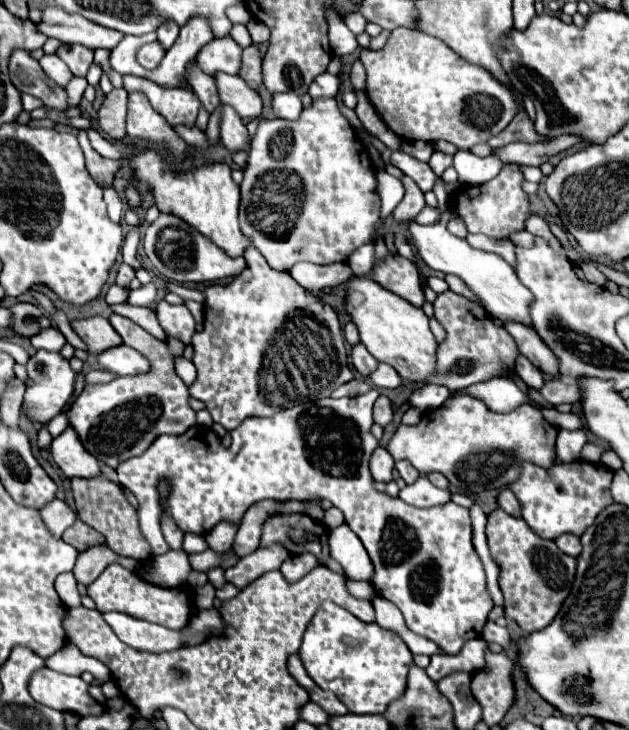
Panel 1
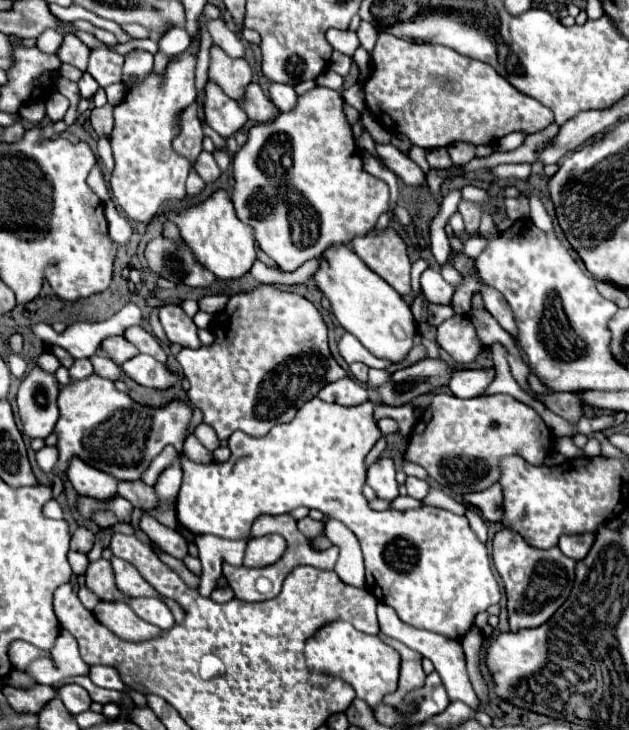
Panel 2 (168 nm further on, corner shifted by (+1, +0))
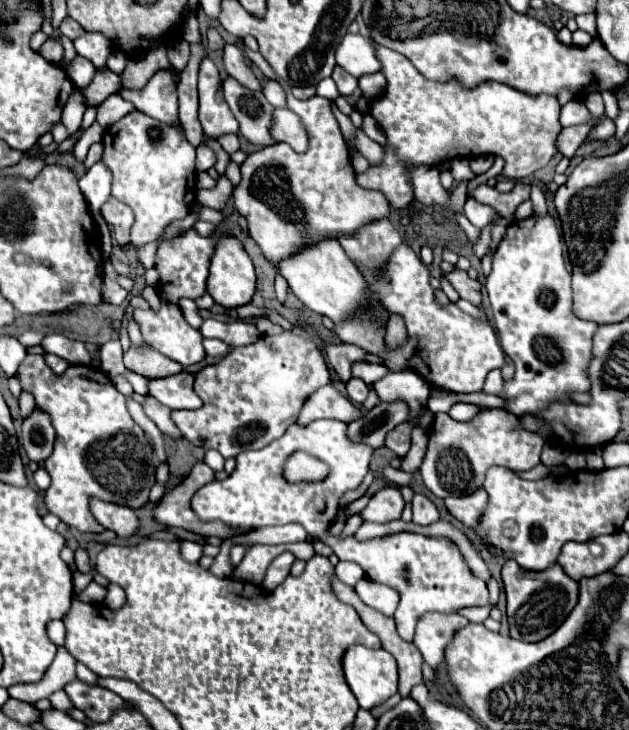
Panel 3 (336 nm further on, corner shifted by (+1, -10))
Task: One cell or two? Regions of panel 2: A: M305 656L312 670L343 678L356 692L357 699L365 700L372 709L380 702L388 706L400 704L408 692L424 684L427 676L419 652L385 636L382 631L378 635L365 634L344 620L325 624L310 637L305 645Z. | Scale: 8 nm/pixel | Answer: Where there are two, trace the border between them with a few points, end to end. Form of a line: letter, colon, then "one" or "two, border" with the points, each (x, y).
A: two, border (377, 636), (391, 645), (400, 657), (397, 685), (393, 691), (382, 699), (383, 701)

